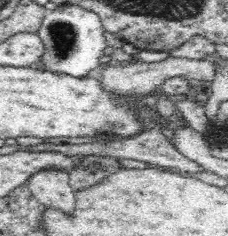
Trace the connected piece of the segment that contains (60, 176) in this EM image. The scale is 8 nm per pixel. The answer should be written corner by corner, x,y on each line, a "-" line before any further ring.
58,166
40,168
26,182
32,195
45,206
62,210
75,208
76,194
70,185
70,170

